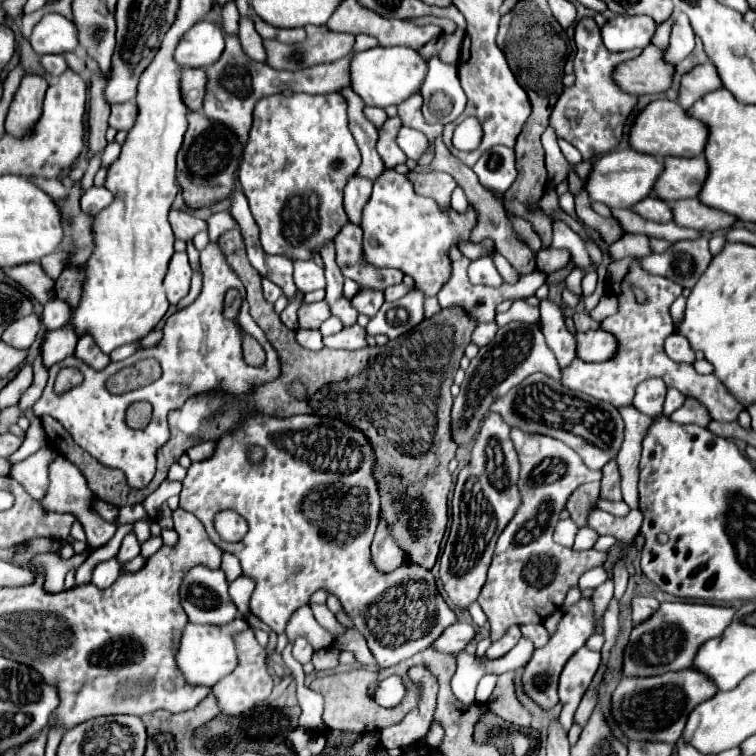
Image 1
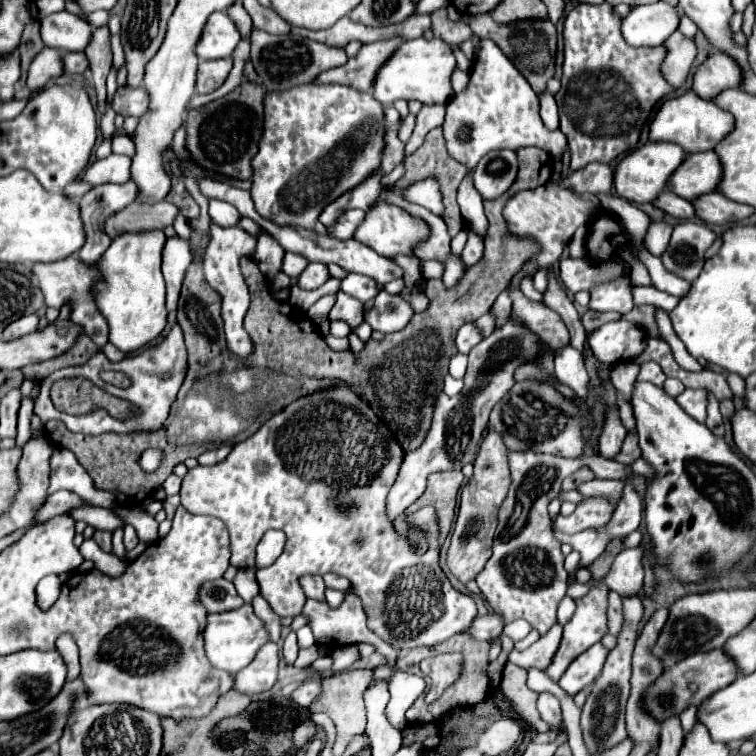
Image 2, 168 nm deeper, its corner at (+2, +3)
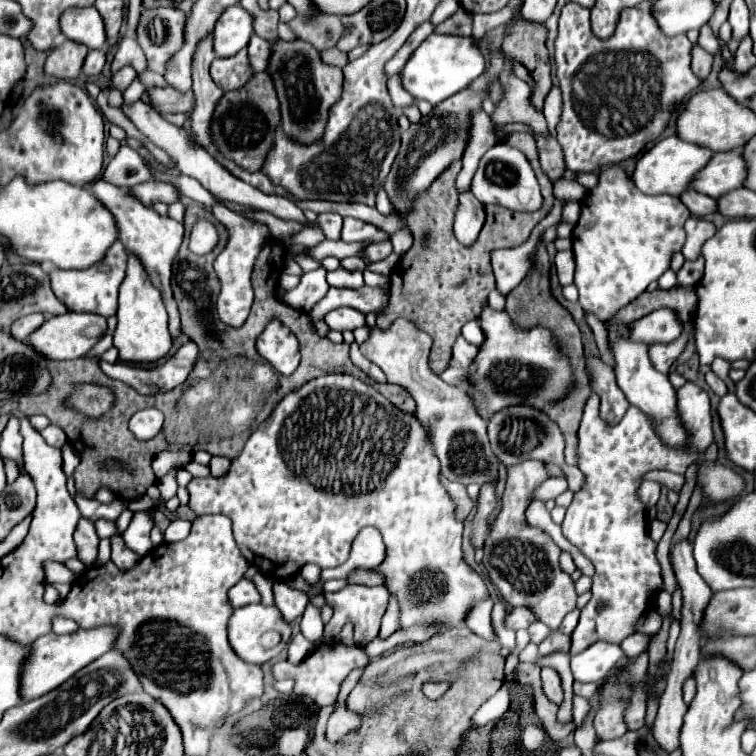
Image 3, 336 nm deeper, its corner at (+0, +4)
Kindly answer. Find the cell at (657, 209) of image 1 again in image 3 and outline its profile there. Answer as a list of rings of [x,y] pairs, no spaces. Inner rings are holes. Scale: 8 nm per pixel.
[[[688,190],[684,192],[682,196],[682,202],[688,206],[688,210],[694,214],[694,216],[708,216],[708,214],[714,214],[718,210],[718,200],[712,198],[712,196],[706,196],[706,194],[700,194],[696,190]]]

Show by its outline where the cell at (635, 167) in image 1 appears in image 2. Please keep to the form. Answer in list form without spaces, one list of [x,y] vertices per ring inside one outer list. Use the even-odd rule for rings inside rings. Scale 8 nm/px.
[[[658,141],[658,143],[646,143],[642,147],[636,147],[634,151],[626,153],[624,159],[620,159],[614,167],[614,187],[616,187],[616,195],[626,199],[626,197],[638,197],[638,199],[628,199],[630,203],[642,205],[642,203],[650,203],[658,197],[658,193],[666,187],[668,177],[676,171],[676,167],[682,163],[684,159],[684,151],[682,147],[678,147],[676,143],[666,143],[666,141]]]

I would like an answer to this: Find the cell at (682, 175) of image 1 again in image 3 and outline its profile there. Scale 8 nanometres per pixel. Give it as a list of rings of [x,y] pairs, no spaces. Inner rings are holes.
[[[740,150],[718,152],[692,180],[692,190],[718,198],[728,188],[742,188],[746,180],[746,160]],[[712,188],[716,188],[712,192]],[[724,188],[724,190],[722,190]]]

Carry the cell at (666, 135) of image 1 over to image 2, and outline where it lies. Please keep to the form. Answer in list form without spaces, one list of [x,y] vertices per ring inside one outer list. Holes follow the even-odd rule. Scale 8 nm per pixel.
[[[686,91],[684,95],[674,97],[674,99],[666,99],[662,103],[662,107],[658,109],[654,121],[650,123],[648,139],[650,141],[678,143],[690,155],[690,153],[714,149],[716,143],[722,141],[722,137],[726,137],[732,127],[734,127],[732,115],[728,115],[726,111],[716,107],[712,101],[704,101],[696,93]]]

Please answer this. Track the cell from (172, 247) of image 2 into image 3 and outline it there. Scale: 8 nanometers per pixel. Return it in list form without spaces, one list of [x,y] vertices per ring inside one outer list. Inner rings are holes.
[[[98,178],[94,184],[90,184],[94,196],[108,208],[112,210],[114,218],[116,218],[116,224],[118,224],[118,232],[120,232],[120,240],[124,242],[124,246],[128,248],[128,252],[132,252],[144,266],[144,270],[148,272],[148,278],[150,282],[160,290],[162,294],[162,300],[164,300],[164,306],[168,310],[168,330],[170,330],[170,338],[176,340],[182,330],[180,330],[180,316],[178,316],[178,308],[176,308],[176,302],[172,298],[172,290],[170,290],[170,274],[172,274],[172,260],[176,258],[176,252],[182,244],[182,234],[184,234],[184,228],[180,222],[172,220],[170,216],[160,216],[156,210],[140,204],[130,188],[118,188],[102,178]]]

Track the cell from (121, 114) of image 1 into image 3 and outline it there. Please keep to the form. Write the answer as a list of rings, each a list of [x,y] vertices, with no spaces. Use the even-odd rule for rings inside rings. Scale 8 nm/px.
[[[146,88],[152,98],[152,104],[158,112],[192,112],[194,108],[194,94],[192,90],[180,94],[172,88]]]

